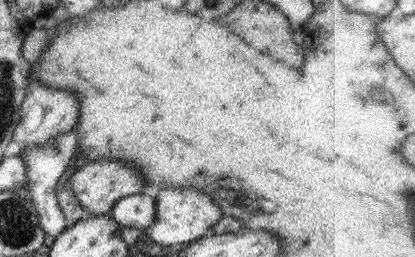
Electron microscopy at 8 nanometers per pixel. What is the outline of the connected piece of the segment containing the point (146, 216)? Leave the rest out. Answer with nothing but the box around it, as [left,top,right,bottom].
[108,191,155,230]

